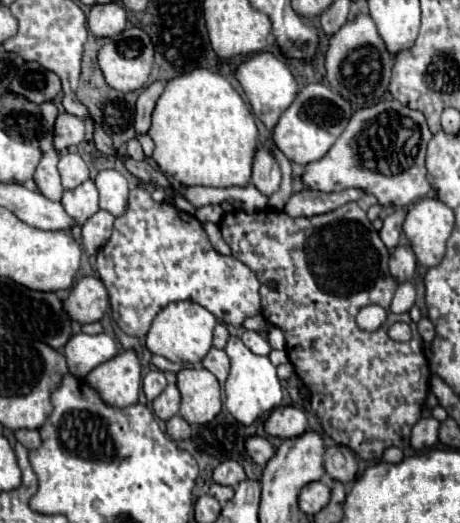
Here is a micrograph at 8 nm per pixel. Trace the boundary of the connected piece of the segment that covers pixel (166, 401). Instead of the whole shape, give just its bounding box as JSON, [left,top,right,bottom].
[153,383,181,421]

